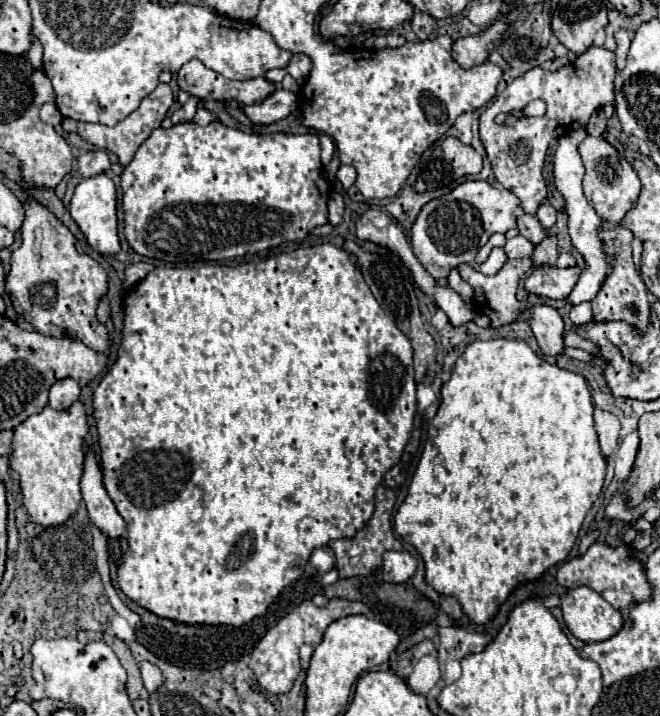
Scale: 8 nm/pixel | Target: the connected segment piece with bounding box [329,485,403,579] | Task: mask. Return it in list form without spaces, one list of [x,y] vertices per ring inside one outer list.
[[[379,485],[375,491],[375,513],[369,519],[369,523],[353,537],[353,539],[337,539],[331,541],[331,549],[337,557],[337,571],[339,571],[339,579],[347,579],[347,577],[355,577],[355,575],[365,575],[365,573],[373,573],[375,569],[381,567],[381,557],[385,551],[393,549],[393,551],[403,550],[403,544],[393,533],[393,525],[391,525],[391,517],[393,517],[393,505],[395,505],[395,495],[391,489]]]

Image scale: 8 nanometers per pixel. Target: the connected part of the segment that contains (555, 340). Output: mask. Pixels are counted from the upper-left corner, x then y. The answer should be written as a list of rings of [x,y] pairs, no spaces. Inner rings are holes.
[[[531,305],[529,307],[529,327],[541,345],[545,355],[563,353],[563,319],[557,309],[549,305]]]

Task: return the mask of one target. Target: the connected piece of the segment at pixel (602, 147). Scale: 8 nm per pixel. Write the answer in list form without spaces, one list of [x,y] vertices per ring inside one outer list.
[[[587,135],[579,145],[579,153],[585,163],[585,197],[593,203],[597,213],[607,223],[619,225],[623,217],[633,209],[633,203],[637,203],[637,195],[641,193],[641,179],[637,171],[633,171],[633,165],[623,155],[619,155],[619,151],[613,145],[609,145],[603,137]]]

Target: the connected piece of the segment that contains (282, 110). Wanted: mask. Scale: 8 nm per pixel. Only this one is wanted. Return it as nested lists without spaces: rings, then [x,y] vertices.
[[[275,89],[267,99],[255,105],[243,105],[243,113],[255,125],[271,125],[285,119],[295,105],[295,95],[285,89]]]

